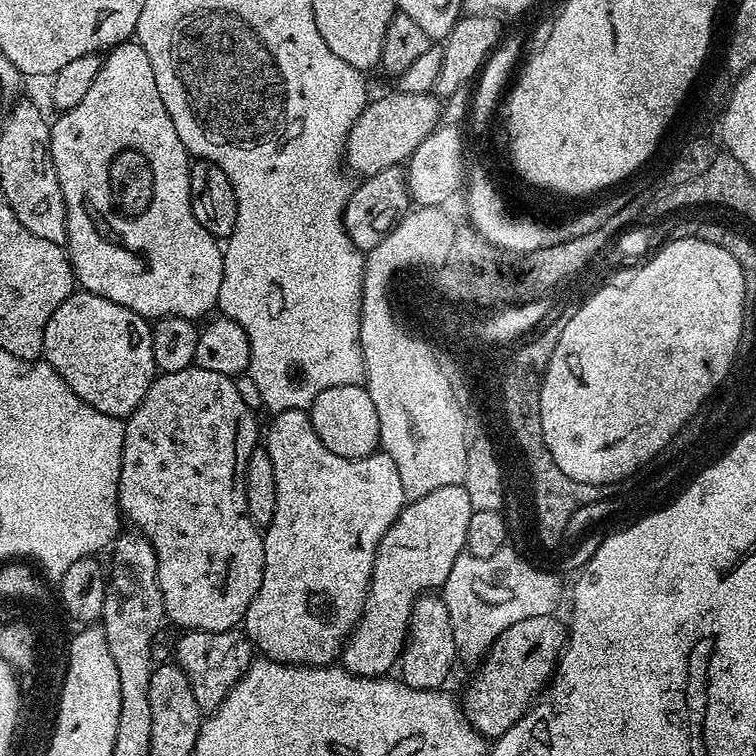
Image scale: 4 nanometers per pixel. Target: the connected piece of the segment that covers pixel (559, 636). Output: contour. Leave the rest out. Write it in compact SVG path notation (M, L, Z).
M555 615L535 616L526 618L522 622L514 622L514 626L502 630L500 637L489 646L479 661L480 669L473 674L472 681L469 682L468 689L464 692L464 700L462 696L463 714L472 724L475 732L479 732L485 738L495 738L506 734L506 730L510 730L510 726L514 726L518 718L527 714L536 697L544 691L556 670L556 661L559 660L566 643L565 625L559 624L556 619Z

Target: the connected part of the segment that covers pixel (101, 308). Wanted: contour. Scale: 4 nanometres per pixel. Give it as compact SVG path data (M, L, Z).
M73 291L71 296L50 314L50 322L44 327L43 359L51 368L94 410L102 414L110 414L127 418L132 411L146 398L152 381L156 379L156 363L154 362L154 346L152 345L152 324L145 317L126 306L118 306L118 302L110 302L110 298L102 298L93 292Z

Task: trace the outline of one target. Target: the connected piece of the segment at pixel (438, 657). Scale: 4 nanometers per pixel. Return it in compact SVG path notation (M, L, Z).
M425 594L416 600L412 607L404 646L398 664L398 672L404 684L412 689L441 689L457 659L458 649L450 626L449 611L444 600L436 594Z

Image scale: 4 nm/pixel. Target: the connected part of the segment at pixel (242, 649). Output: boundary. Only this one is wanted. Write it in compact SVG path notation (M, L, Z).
M236 628L225 632L185 631L176 640L175 663L188 674L188 681L194 690L194 698L198 698L198 706L208 714L215 712L217 706L228 697L228 692L244 677L244 672L253 659L252 641L243 631Z

